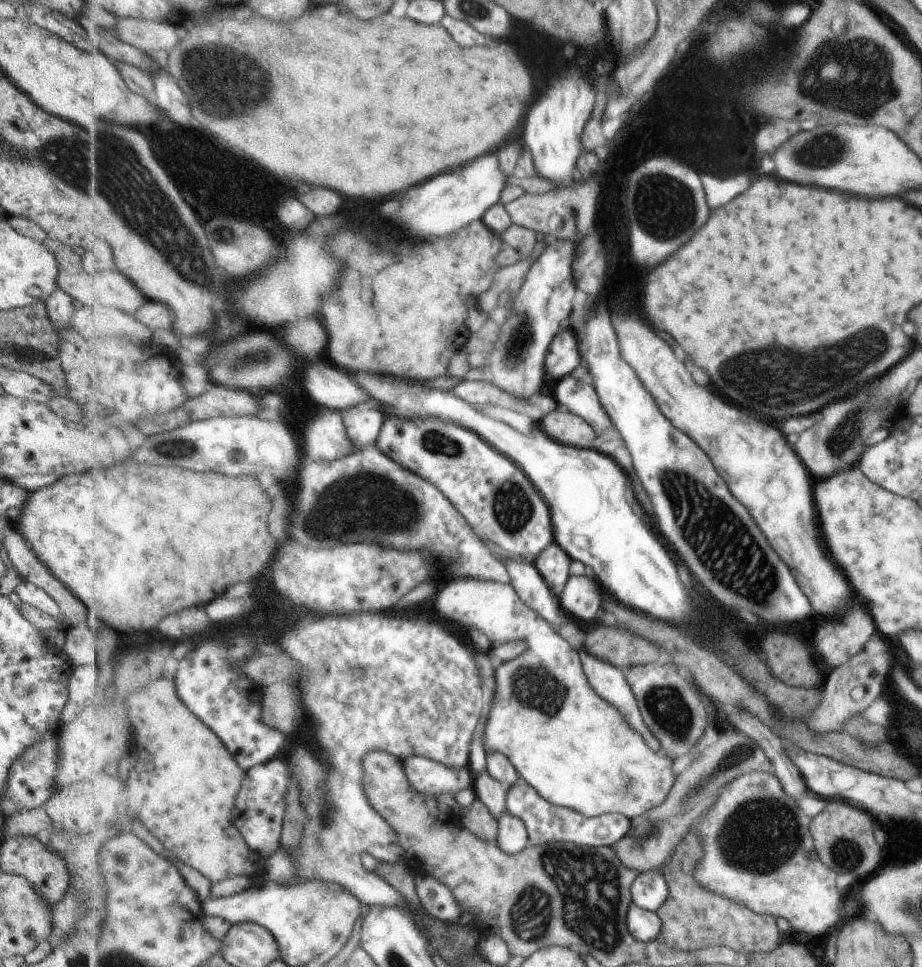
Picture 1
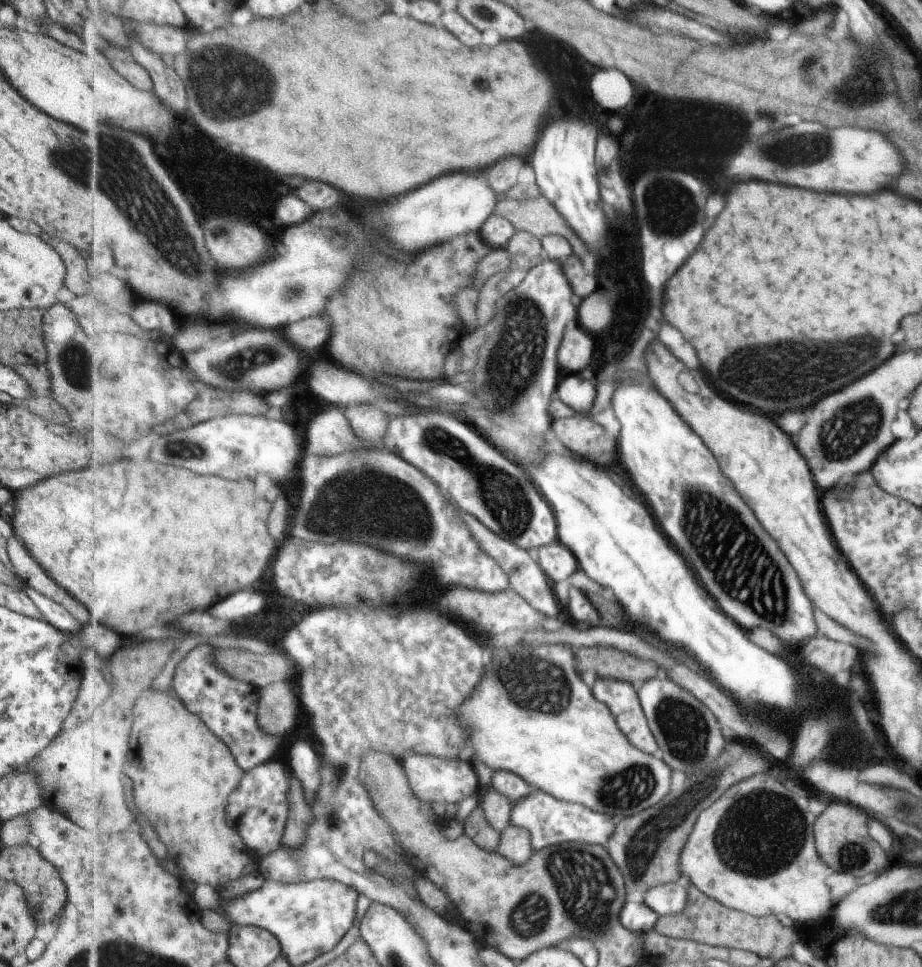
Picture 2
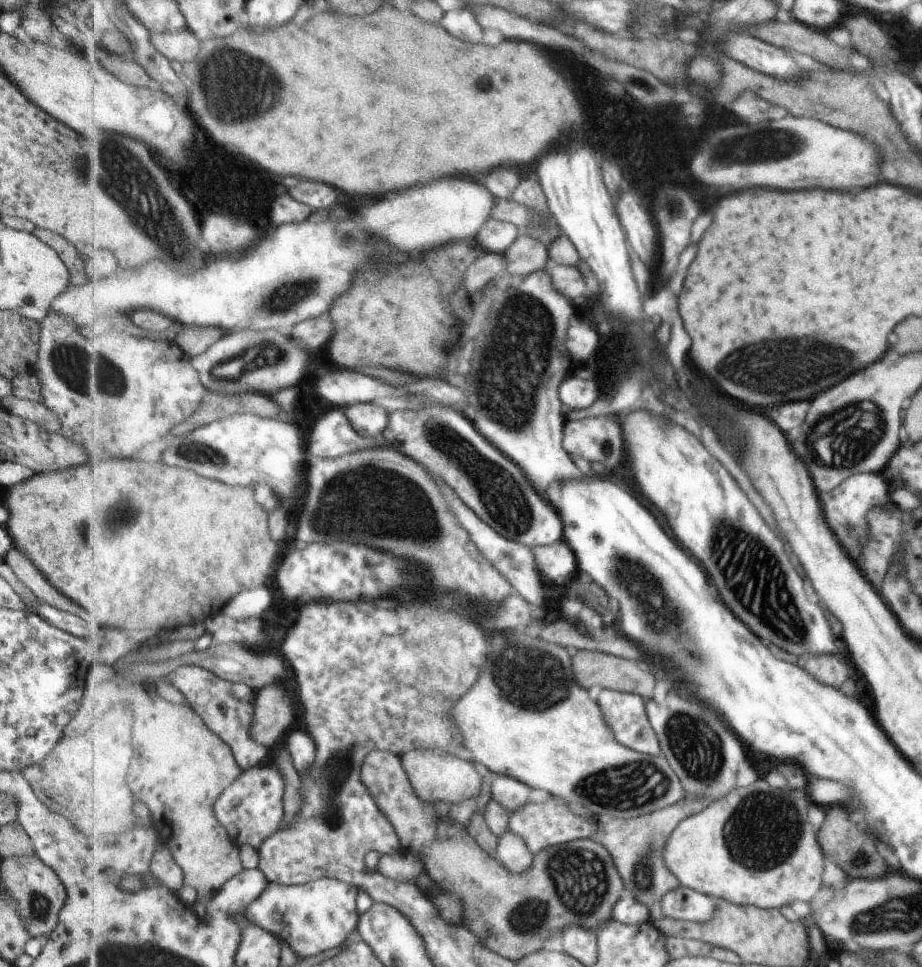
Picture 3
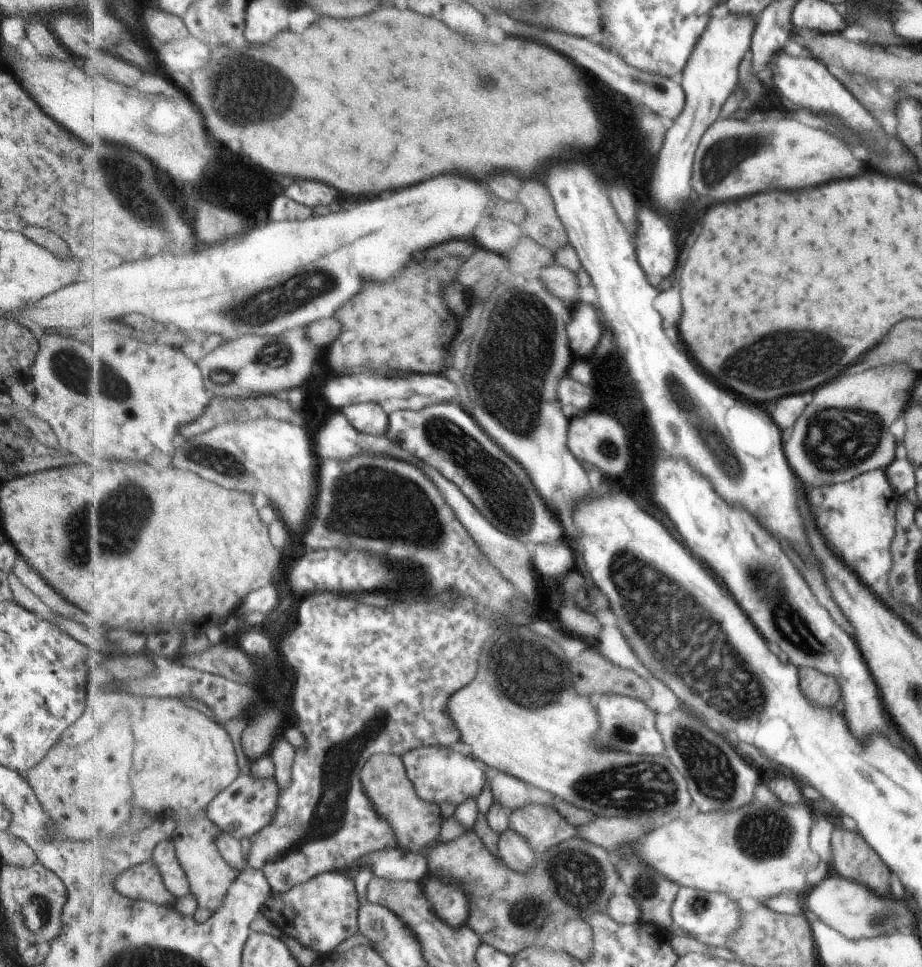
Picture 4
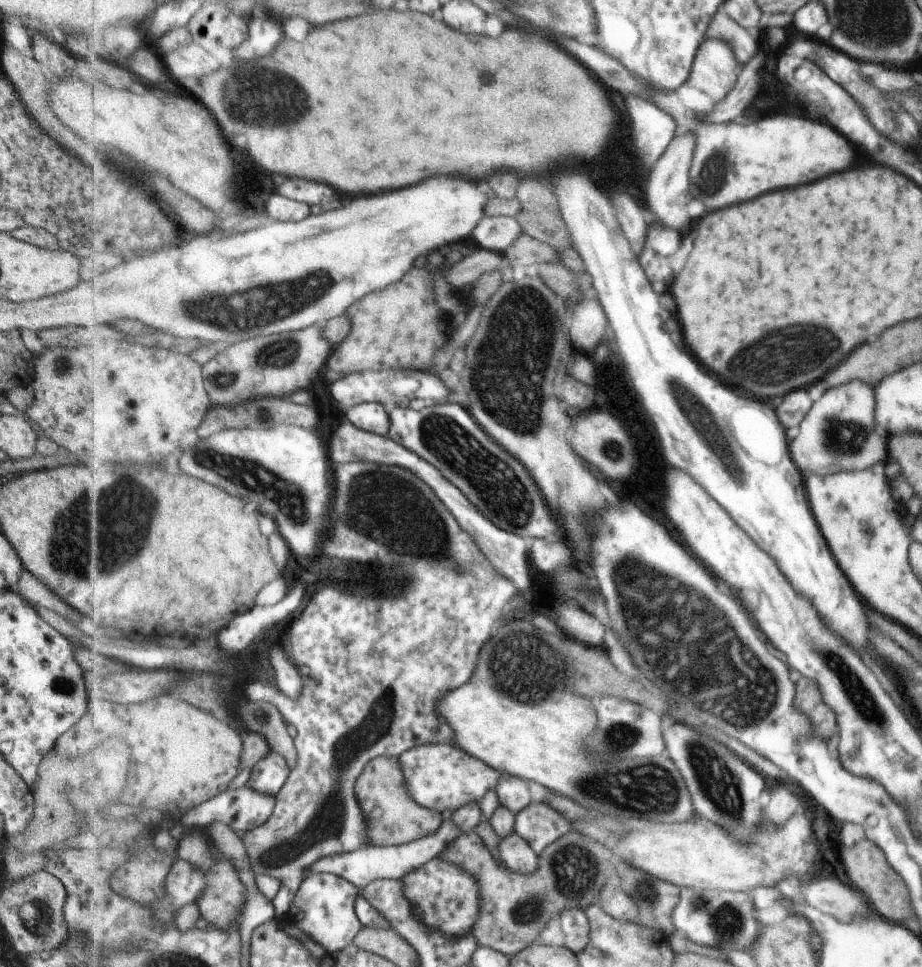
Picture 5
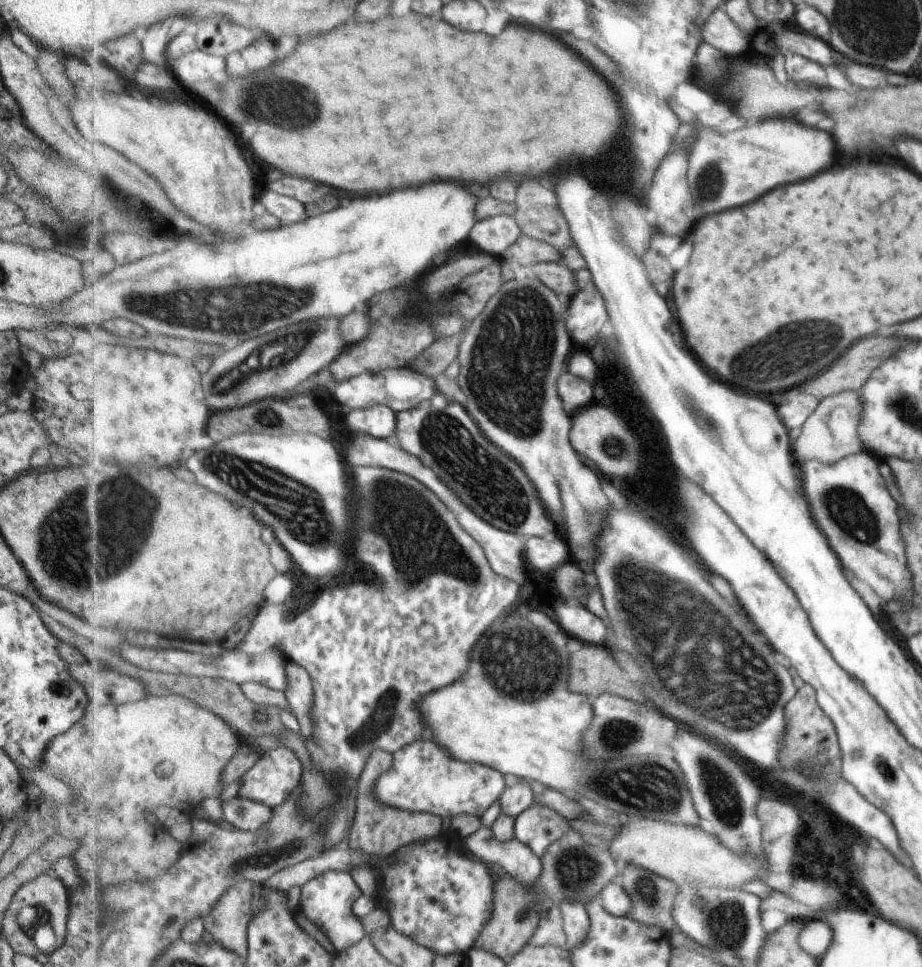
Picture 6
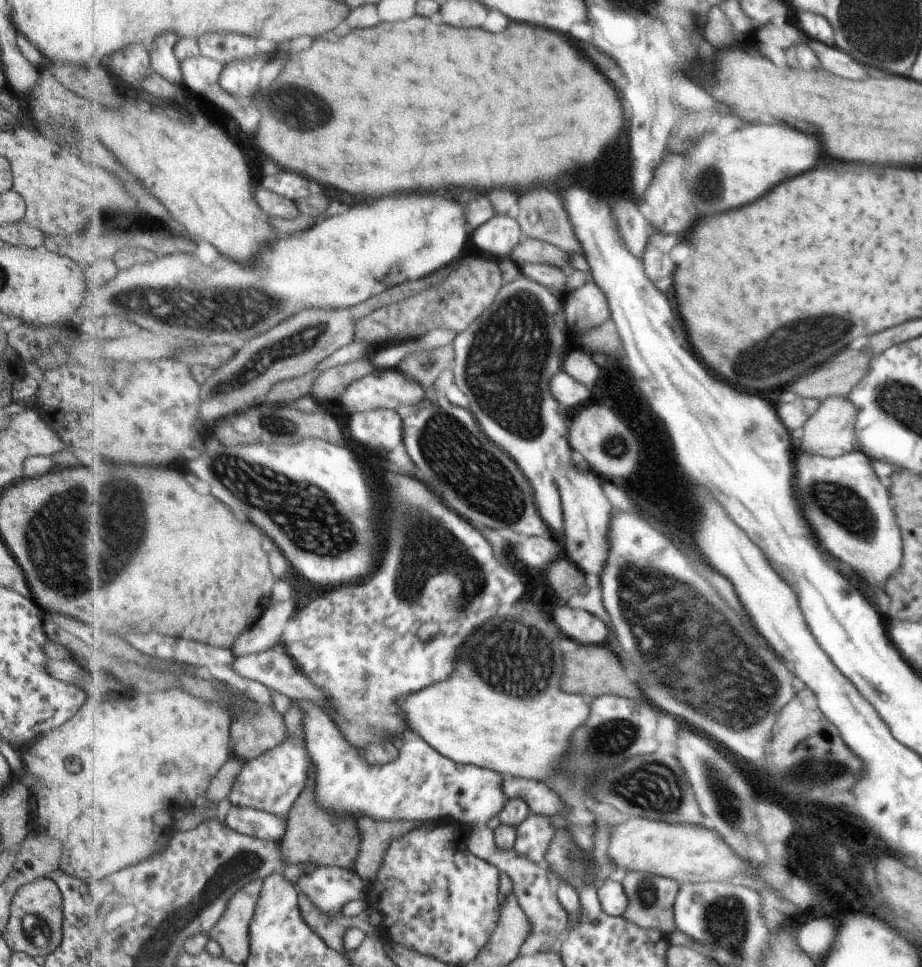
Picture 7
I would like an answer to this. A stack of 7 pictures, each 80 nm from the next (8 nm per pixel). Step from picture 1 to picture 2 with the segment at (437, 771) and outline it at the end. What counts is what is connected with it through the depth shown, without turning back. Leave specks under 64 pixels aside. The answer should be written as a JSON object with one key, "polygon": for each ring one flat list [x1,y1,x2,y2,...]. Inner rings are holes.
{"polygon":[[411,753,401,758,414,793,426,803,444,802,458,804,467,795,479,794,479,776,470,759,445,759,443,756]]}

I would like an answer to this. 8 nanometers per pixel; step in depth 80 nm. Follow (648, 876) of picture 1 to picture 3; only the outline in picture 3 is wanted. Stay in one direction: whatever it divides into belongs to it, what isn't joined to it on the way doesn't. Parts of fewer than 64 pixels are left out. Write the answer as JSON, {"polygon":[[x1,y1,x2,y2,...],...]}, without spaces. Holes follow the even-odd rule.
{"polygon":[[680,885,674,891,667,893,660,902,663,916,692,923,704,922,715,911,717,898,695,889]]}

